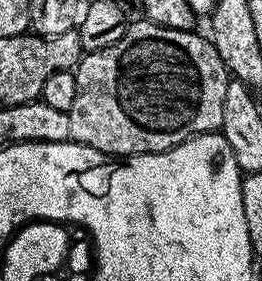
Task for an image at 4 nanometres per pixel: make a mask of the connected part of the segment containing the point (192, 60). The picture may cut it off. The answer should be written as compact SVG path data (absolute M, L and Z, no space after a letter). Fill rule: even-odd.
M149 20L142 22L131 21L126 27L124 36L116 40L108 48L91 50L83 53L82 59L78 62L74 75L76 76L76 101L68 111L72 120L71 139L87 146L96 148L96 152L117 156L119 159L130 158L134 154L155 154L170 150L174 146L180 145L184 140L195 138L197 134L213 134L221 131L222 121L224 120L224 92L228 92L228 84L232 81L224 60L220 60L220 52L211 44L209 37L198 35L194 30L177 30L176 28L164 28L160 24Z

